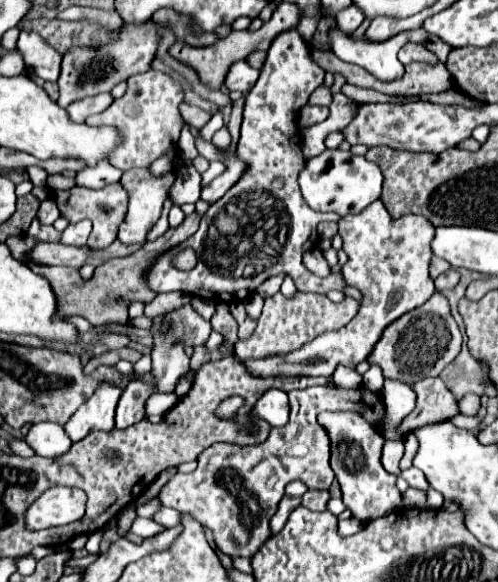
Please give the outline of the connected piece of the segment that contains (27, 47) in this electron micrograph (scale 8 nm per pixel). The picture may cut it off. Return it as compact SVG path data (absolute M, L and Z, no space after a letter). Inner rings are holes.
M21 30L17 41L17 50L24 62L44 81L57 82L62 55L54 50L41 36L33 31Z

